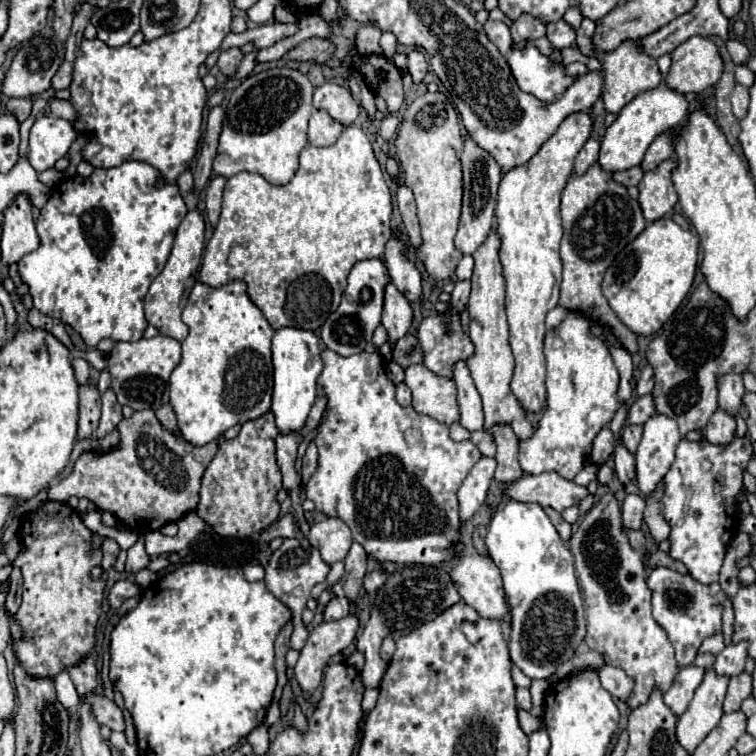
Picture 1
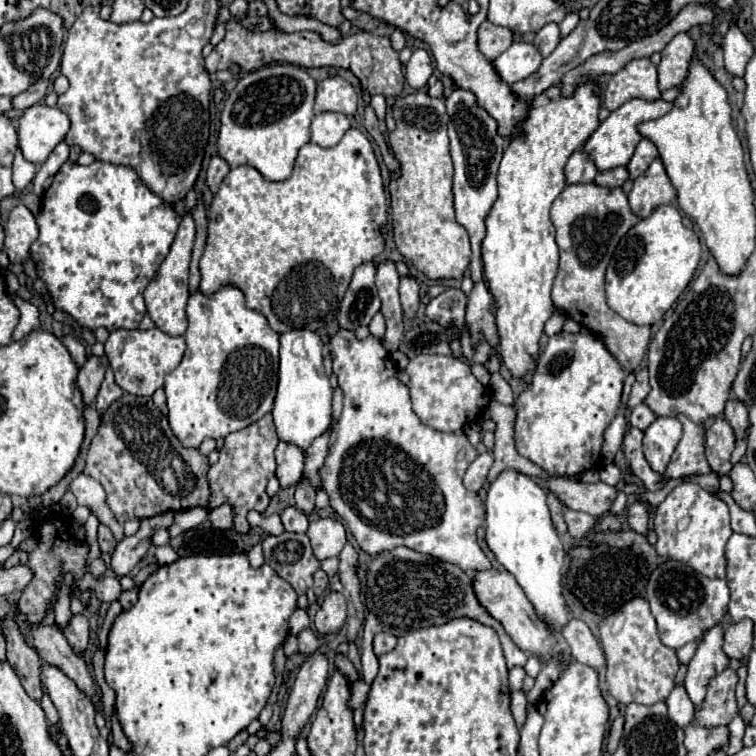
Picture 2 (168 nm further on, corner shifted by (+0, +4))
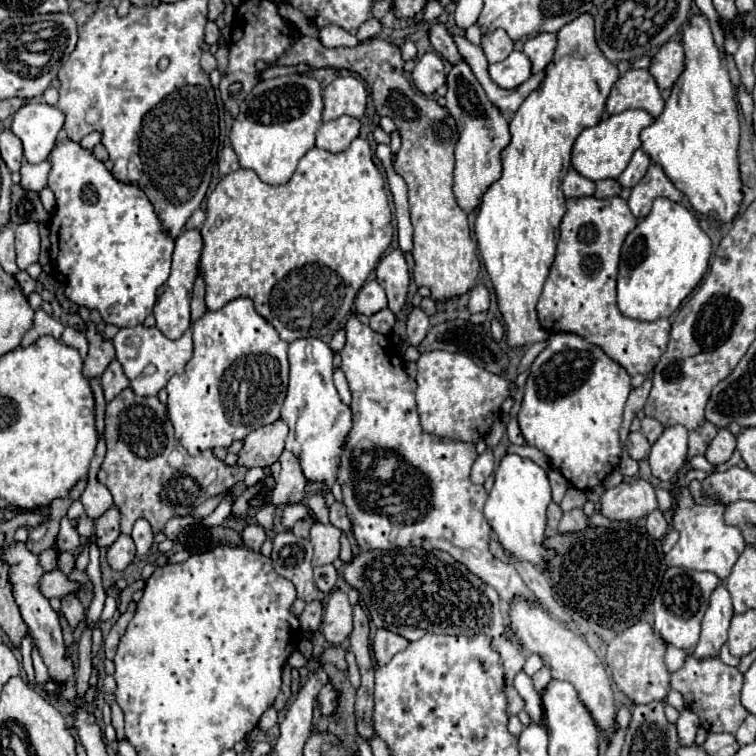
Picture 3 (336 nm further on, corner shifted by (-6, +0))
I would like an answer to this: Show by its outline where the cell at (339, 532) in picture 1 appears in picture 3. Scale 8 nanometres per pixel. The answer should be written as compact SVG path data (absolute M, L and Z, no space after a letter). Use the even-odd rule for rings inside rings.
M314 522L310 530L310 542L314 546L314 566L332 564L340 554L340 536L342 530L338 530L332 524L320 524Z

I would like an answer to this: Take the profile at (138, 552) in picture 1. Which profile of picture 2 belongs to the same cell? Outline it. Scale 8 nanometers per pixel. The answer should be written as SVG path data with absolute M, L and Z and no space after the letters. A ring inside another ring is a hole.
M164 512L164 514L142 520L142 526L134 536L122 538L116 546L116 550L112 552L112 558L110 558L110 566L116 572L116 576L126 576L142 560L142 556L148 552L150 536L154 534L154 530L168 528L172 522L174 522L174 514Z

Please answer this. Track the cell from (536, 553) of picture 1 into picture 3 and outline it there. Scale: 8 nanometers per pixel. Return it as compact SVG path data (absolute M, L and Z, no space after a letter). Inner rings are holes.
M506 454L496 470L496 482L494 482L494 488L490 492L490 498L486 502L486 508L484 508L484 516L488 520L488 524L492 526L492 530L496 532L498 536L498 542L502 544L502 548L518 562L530 562L532 566L540 568L542 572L548 572L548 564L556 558L556 552L548 546L544 546L546 542L546 524L548 524L548 518L546 518L546 510L548 510L548 504L552 500L552 494L550 494L550 484L548 484L548 476L546 472L536 466L532 460L528 458L520 458L516 454Z

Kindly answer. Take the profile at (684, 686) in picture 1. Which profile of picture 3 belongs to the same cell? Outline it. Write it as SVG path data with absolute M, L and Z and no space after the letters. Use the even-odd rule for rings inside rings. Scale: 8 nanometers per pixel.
M682 708L676 726L678 726L678 736L680 736L682 746L692 746L696 730L698 730L698 716L692 710Z

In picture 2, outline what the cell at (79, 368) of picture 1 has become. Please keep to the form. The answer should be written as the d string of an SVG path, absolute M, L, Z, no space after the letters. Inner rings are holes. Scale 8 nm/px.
M64 336L62 342L64 342L64 346L68 348L72 360L74 360L78 366L82 366L82 364L86 362L86 348L84 348L84 344L82 344L78 338L74 338L74 336Z

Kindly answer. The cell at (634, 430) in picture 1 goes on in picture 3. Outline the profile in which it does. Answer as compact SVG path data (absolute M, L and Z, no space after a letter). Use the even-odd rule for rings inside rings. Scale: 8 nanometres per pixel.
M630 432L628 440L626 440L626 450L636 462L640 462L650 456L650 442L642 432Z

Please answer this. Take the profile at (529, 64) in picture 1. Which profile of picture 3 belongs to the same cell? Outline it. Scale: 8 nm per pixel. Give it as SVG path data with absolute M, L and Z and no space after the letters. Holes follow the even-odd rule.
M512 52L506 60L490 64L490 76L500 88L516 88L532 74L532 60L524 52Z

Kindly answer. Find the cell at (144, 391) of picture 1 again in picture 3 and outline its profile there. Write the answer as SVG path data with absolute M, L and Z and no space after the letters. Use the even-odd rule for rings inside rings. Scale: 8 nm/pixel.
M134 326L134 328L122 328L114 338L112 344L116 348L116 360L122 364L126 378L130 380L130 386L136 396L156 396L166 382L174 374L182 374L186 362L192 358L192 332L188 330L178 340L168 340L158 328L146 328L146 326ZM146 368L154 368L152 374L146 374Z

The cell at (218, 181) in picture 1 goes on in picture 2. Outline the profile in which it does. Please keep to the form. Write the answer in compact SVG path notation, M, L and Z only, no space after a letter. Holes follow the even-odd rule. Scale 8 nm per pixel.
M216 154L216 156L212 156L210 166L208 166L208 186L210 186L210 190L212 190L212 192L216 192L216 190L218 190L220 182L224 180L224 176L226 176L228 172L230 172L230 168L228 168L226 160L224 160L224 158L220 158L218 154Z

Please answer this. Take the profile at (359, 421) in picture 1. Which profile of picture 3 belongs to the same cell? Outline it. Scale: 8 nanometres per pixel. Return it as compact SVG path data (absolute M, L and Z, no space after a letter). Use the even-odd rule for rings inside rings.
M356 314L346 322L346 346L342 350L342 372L350 384L352 392L352 430L348 432L346 444L342 448L340 466L338 466L338 484L342 486L344 506L348 510L348 518L352 522L352 532L362 550L390 550L390 548L406 548L418 546L424 550L444 550L454 560L462 562L472 574L476 574L484 584L492 586L502 600L510 600L512 596L524 596L532 604L540 606L532 592L528 592L520 574L512 564L504 564L494 558L488 550L490 526L484 518L484 504L488 500L488 492L484 486L476 486L470 482L470 468L478 458L476 446L472 442L446 440L426 434L418 422L416 412L416 380L404 372L402 358L394 344L384 336L374 332L370 326L364 326ZM396 516L402 516L400 532L396 540L390 540L392 524Z

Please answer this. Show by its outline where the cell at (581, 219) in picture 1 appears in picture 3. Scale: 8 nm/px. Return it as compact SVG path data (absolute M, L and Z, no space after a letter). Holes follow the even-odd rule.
M568 198L566 214L560 222L560 240L556 260L544 284L538 302L540 324L548 332L574 332L584 336L590 344L600 346L614 362L618 362L630 376L648 374L664 354L670 322L668 318L656 322L638 322L620 314L616 306L616 272L620 250L628 232L636 228L626 200L614 198Z

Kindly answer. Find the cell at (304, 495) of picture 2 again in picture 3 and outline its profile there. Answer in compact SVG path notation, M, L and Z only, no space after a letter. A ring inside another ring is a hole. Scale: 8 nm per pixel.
M336 502L334 506L330 506L330 522L340 530L350 530L350 520L348 520L346 508L342 504Z

